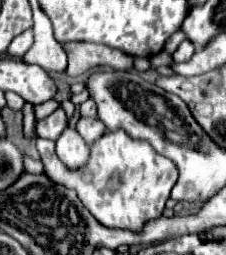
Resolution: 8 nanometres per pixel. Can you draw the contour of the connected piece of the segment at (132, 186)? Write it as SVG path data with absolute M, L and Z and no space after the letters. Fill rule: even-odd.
M124 129L106 131L98 141L94 141L88 163L78 169L68 169L60 159L56 159L54 141L38 137L36 145L46 177L58 185L74 189L94 219L110 229L128 229L132 233L140 233L148 221L162 217L164 205L170 199L170 191L178 181L178 167L174 161L158 155L150 143L132 139Z

